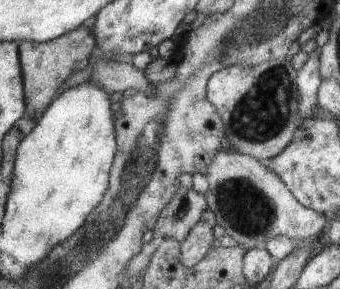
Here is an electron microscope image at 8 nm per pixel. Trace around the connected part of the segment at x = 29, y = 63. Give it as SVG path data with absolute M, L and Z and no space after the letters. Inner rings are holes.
M96 17L81 24L76 31L70 31L58 39L47 43L22 41L18 44L21 55L21 71L25 75L25 99L28 114L38 120L57 98L56 90L68 80L73 72L84 70L89 59L97 50L96 32L94 30Z

